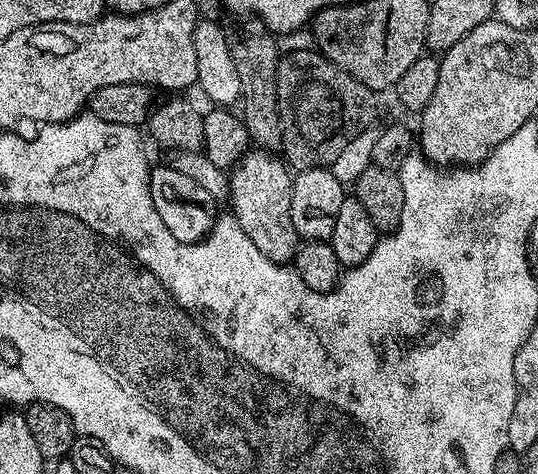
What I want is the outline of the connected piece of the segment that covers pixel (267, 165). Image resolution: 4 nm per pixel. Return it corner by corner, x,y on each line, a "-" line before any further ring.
262,148
248,149
246,154
239,157
229,174
230,213
245,236
257,244
260,258
280,264
290,263
301,245
297,228
293,228
293,216
289,216
292,177
292,171
282,157

